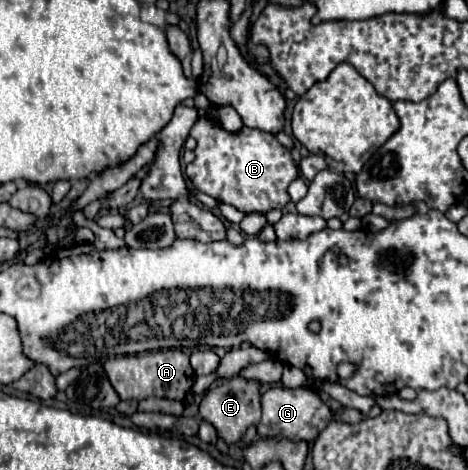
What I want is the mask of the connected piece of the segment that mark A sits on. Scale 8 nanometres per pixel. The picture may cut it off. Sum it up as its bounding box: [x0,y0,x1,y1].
[105,349,195,401]

